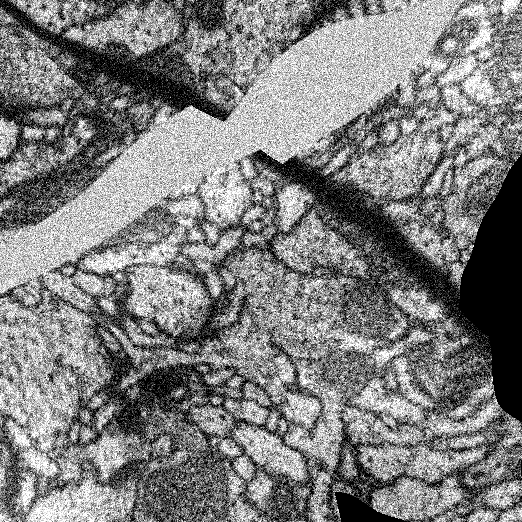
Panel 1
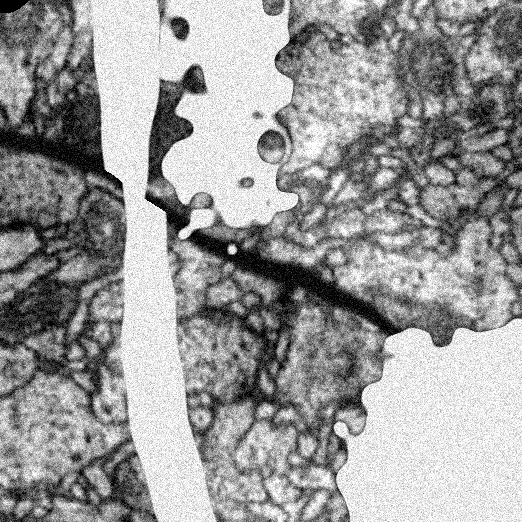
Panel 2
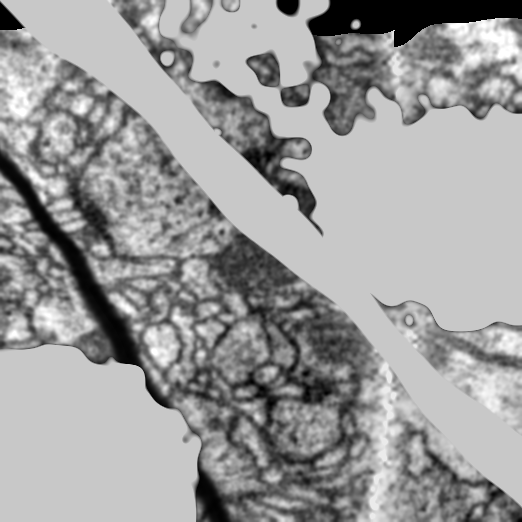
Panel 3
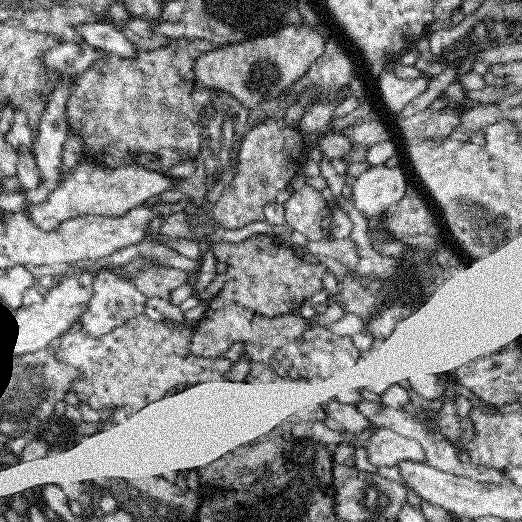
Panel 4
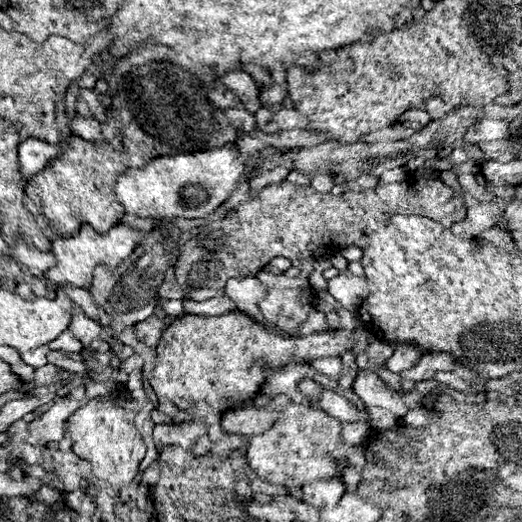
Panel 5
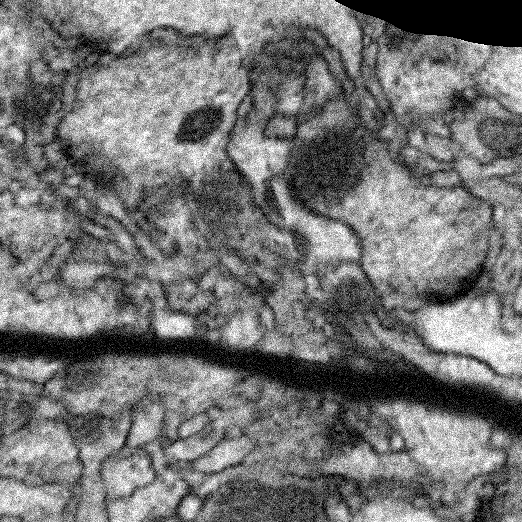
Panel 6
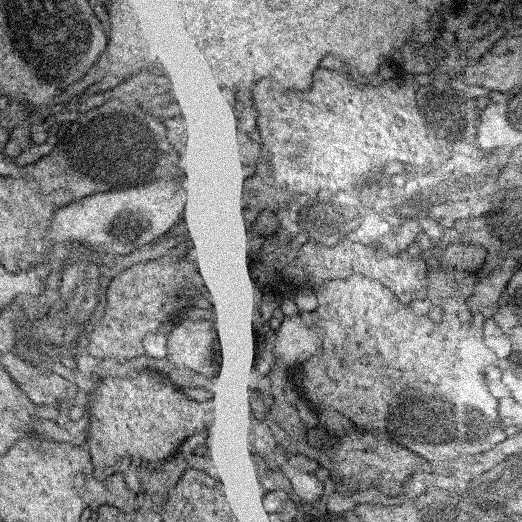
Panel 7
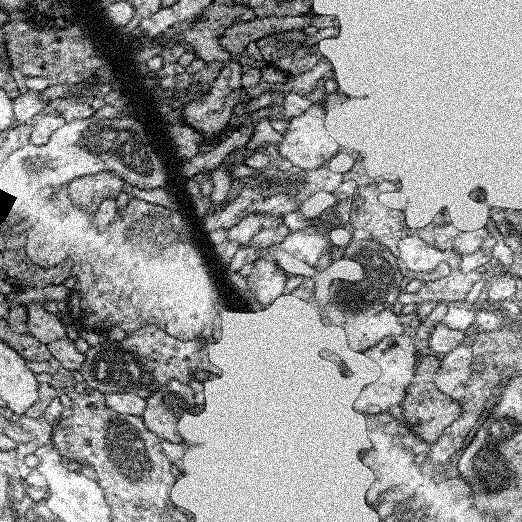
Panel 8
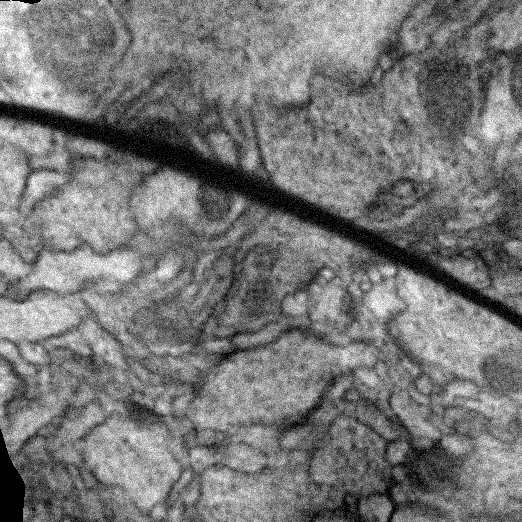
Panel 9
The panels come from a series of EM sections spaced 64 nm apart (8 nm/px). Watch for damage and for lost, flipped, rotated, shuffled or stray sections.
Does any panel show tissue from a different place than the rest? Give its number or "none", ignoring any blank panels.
8

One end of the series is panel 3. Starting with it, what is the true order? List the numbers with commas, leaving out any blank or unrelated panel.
3, 1, 6, 2, 4, 7, 9, 5

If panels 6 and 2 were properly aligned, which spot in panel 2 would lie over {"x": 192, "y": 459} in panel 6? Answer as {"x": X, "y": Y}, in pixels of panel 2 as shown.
{"x": 298, "y": 486}

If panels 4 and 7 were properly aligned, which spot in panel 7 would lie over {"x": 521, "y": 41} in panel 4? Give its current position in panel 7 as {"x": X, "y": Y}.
{"x": 489, "y": 193}

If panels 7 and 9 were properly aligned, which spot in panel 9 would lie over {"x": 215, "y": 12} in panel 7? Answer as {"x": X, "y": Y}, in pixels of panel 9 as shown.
{"x": 209, "y": 9}

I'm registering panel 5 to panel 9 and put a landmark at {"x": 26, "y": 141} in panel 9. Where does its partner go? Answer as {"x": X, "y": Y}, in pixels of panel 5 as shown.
{"x": 17, "y": 111}

